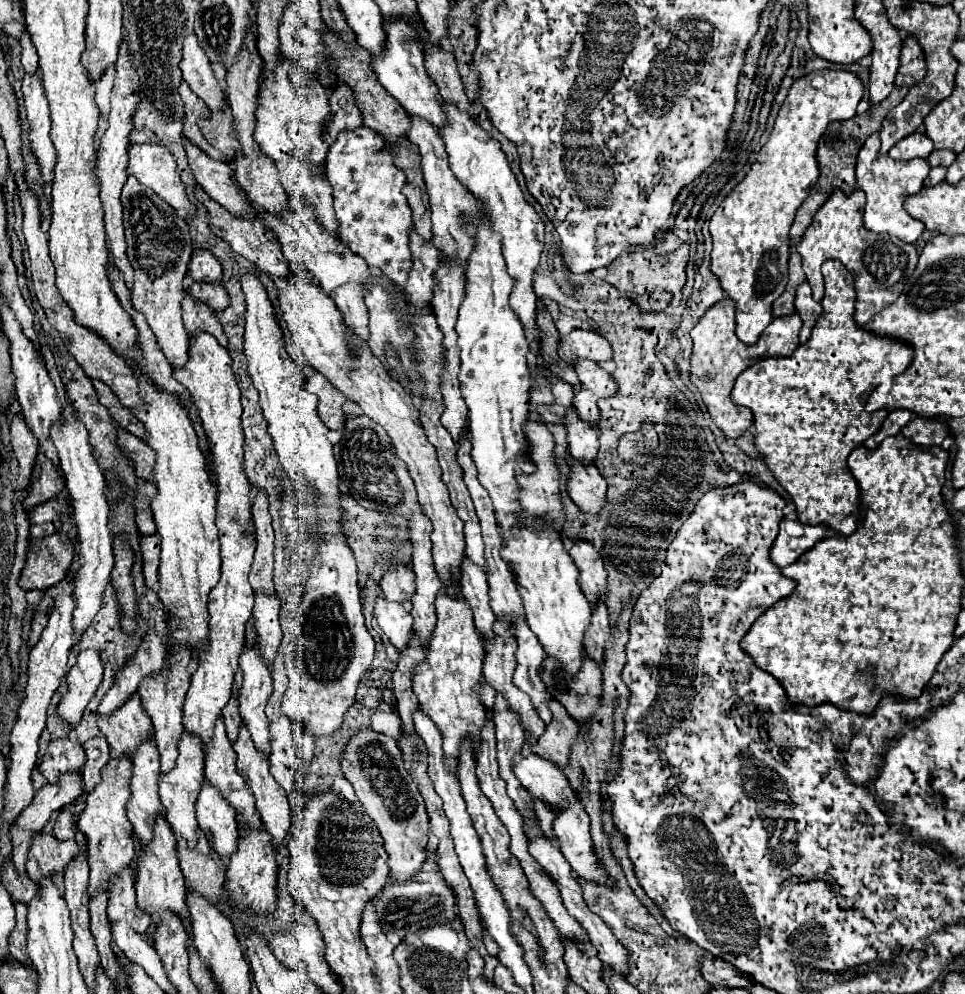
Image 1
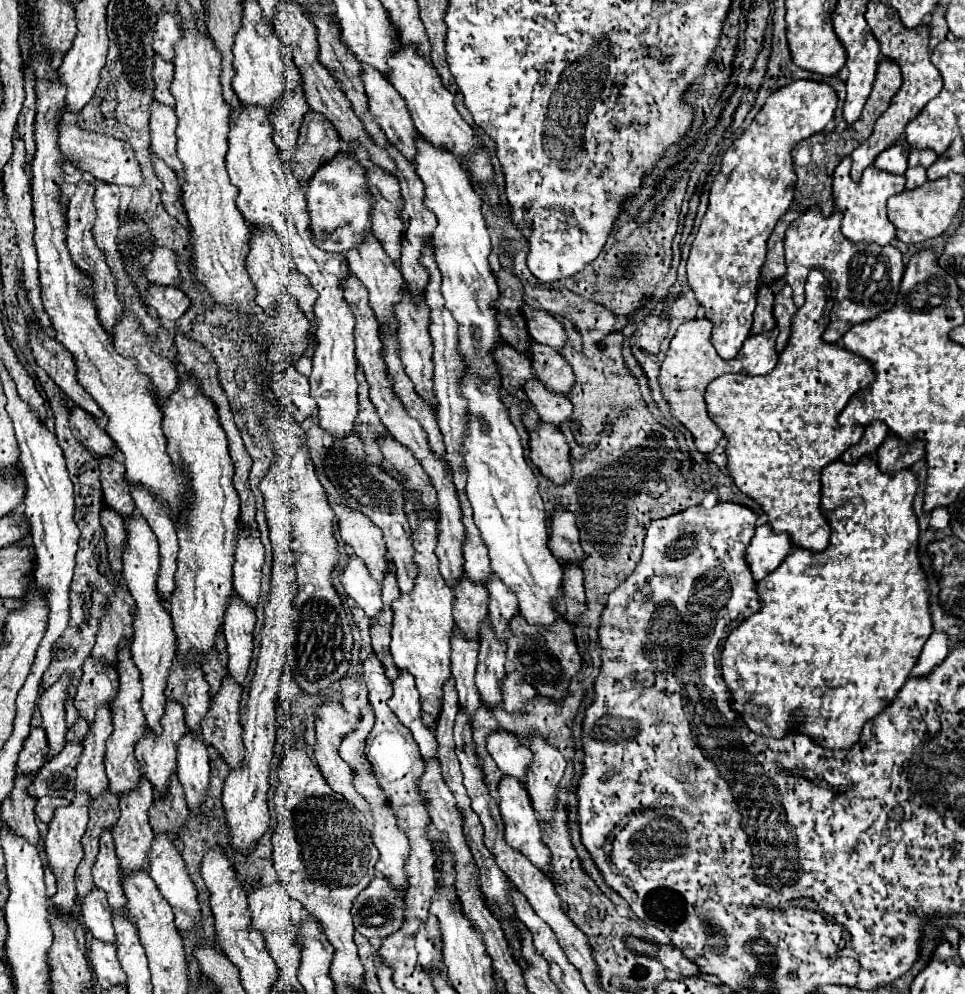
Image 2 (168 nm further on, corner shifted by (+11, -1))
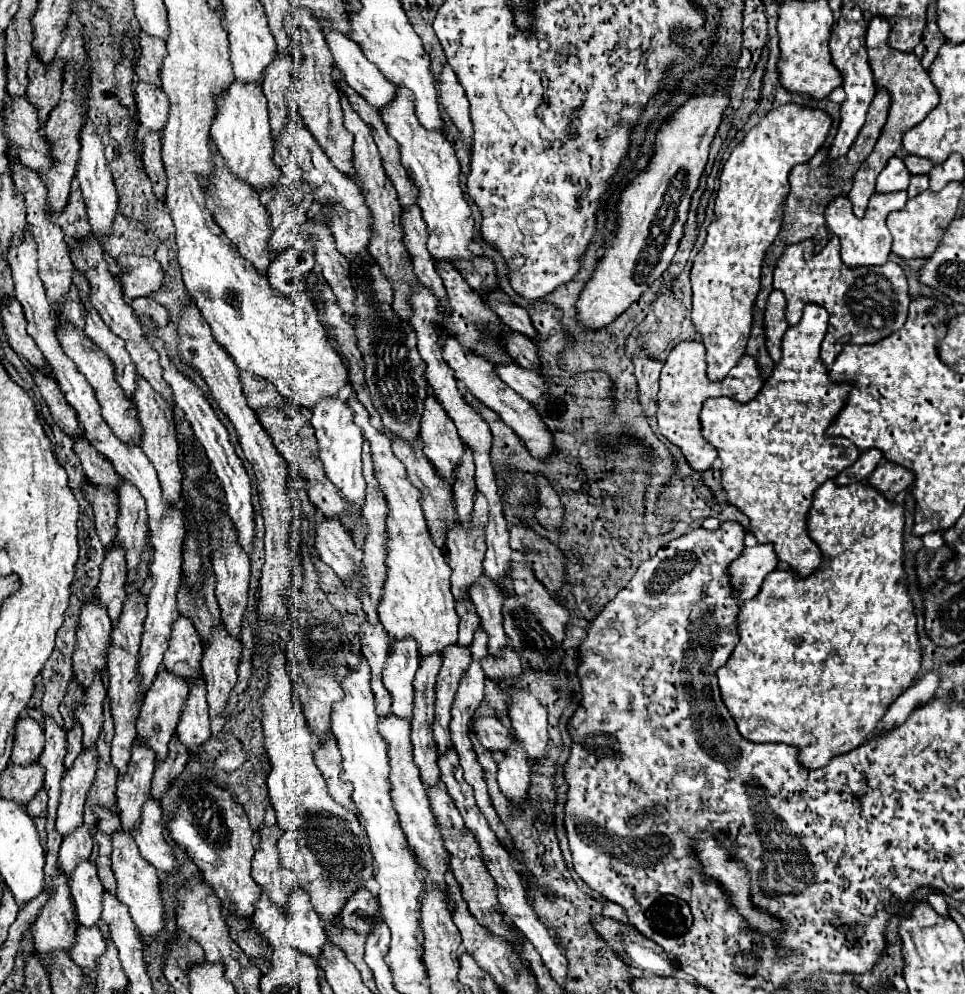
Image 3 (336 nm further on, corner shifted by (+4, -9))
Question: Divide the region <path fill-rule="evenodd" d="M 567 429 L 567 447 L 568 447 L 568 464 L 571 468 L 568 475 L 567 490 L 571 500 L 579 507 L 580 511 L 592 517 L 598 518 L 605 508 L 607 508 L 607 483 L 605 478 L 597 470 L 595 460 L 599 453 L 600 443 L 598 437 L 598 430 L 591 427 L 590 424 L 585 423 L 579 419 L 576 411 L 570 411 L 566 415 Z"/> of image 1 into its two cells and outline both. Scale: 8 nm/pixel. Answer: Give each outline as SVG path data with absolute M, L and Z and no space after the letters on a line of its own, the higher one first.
M576 411L567 413L564 426L567 429L568 456L586 464L595 464L600 448L598 430L581 421Z
M568 457L571 468L567 490L580 511L598 518L607 508L607 483L596 465Z

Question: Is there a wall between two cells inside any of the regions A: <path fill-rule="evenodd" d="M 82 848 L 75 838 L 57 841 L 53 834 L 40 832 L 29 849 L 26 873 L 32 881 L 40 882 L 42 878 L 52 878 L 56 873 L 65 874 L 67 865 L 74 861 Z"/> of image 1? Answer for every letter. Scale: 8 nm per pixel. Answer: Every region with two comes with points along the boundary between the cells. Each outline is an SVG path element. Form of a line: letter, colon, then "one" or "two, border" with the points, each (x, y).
A: one

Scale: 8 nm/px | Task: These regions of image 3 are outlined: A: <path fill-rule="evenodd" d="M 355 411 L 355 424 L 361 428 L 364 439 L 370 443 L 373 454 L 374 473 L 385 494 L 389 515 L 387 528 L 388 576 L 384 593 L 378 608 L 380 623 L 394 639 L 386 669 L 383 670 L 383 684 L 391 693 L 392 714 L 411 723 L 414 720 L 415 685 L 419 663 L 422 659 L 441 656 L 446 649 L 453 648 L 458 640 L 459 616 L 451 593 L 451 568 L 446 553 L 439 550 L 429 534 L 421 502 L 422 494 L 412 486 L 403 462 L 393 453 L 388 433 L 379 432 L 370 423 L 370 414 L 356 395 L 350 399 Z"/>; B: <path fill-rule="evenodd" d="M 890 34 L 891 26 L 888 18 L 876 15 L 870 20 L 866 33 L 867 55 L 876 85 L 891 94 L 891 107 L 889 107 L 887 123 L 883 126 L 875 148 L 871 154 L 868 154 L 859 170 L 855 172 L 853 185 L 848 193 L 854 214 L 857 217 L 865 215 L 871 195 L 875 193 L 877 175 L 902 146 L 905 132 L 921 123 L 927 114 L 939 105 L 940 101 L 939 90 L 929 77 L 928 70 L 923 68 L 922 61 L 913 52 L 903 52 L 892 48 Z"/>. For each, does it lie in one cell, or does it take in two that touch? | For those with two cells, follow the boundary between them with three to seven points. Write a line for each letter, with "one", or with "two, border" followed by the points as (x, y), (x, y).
A: two, border (394, 641), (410, 637), (415, 642), (421, 659)
B: one

